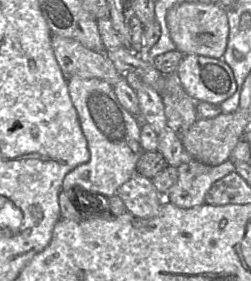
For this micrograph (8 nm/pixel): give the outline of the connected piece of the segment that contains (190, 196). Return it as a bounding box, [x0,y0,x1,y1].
[165,160,234,209]

